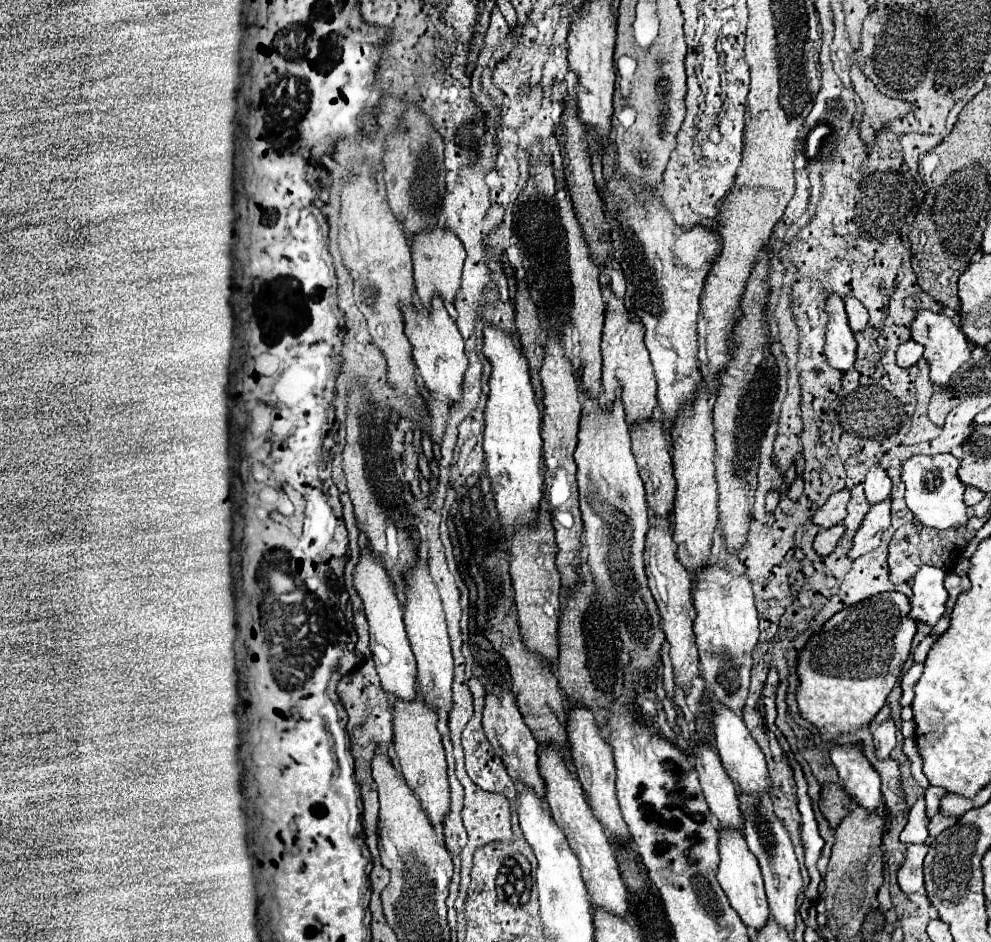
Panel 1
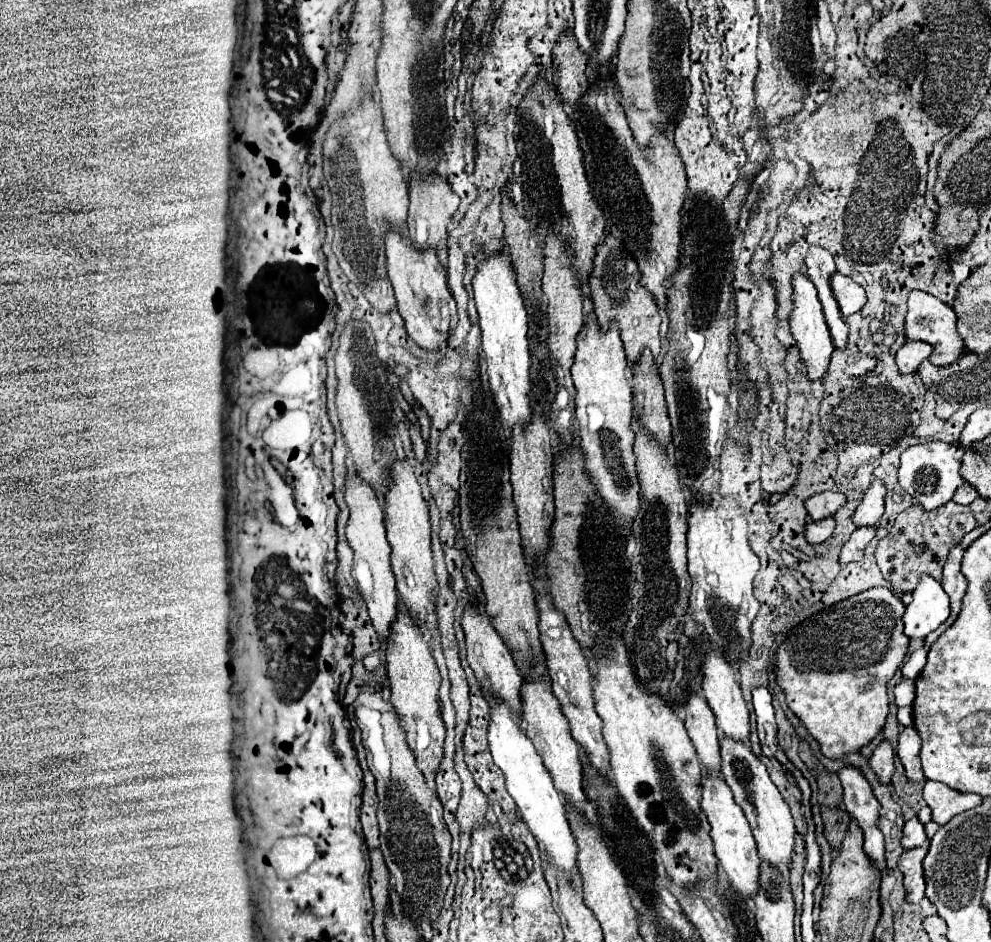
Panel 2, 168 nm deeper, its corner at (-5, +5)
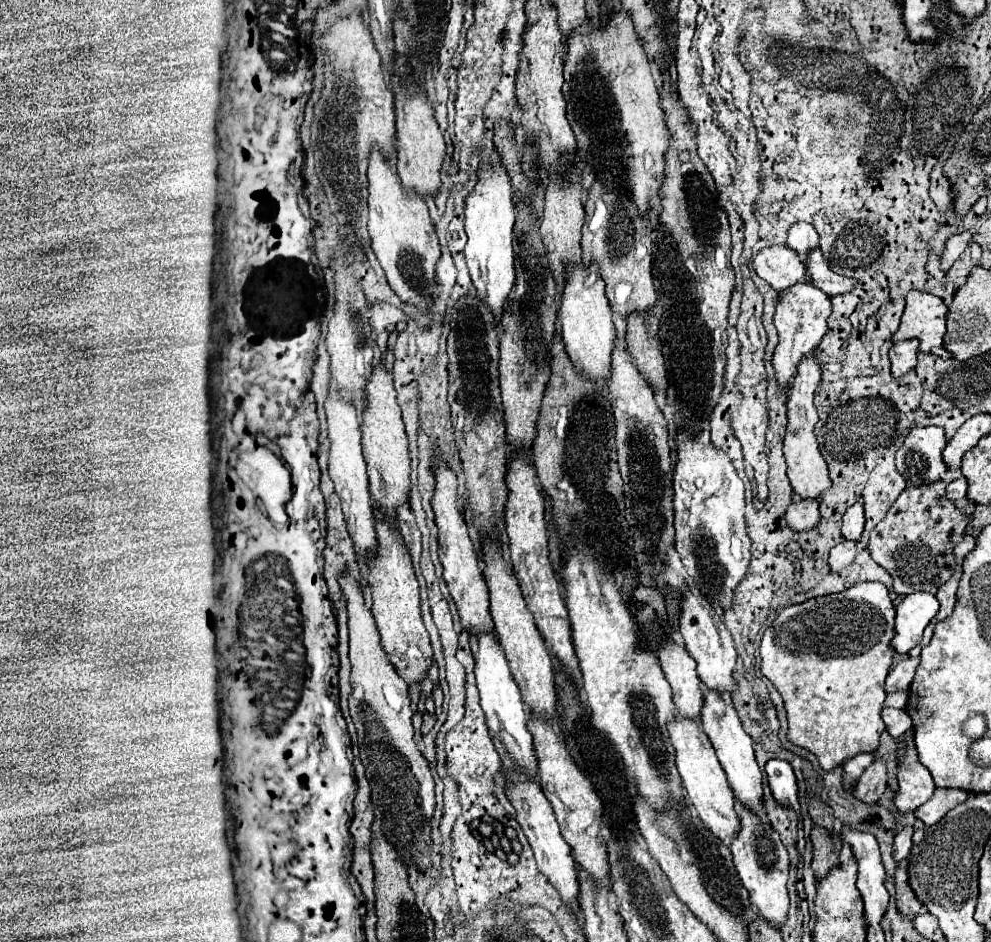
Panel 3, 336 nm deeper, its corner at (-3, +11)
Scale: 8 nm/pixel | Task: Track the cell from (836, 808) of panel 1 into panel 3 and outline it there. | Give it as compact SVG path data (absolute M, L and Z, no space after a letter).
M815 827L811 831L813 841L813 861L811 869L815 873L815 879L823 879L833 867L839 865L839 851L841 851L841 839L833 833L829 833L823 827Z

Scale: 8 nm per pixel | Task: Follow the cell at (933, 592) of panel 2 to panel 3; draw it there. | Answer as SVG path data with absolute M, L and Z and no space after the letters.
M911 593L897 605L895 617L895 637L891 647L897 653L909 653L921 643L923 629L937 615L939 601L931 593Z

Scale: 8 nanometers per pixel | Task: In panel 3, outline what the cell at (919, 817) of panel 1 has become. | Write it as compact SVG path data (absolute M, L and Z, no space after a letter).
M905 827L897 837L895 837L895 843L893 843L893 859L899 863L903 859L909 857L911 853L911 835L913 835L913 827Z

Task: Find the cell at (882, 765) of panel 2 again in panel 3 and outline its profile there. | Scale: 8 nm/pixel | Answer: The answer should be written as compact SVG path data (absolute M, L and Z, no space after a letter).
M875 759L865 773L861 775L861 779L855 785L855 797L867 805L875 805L879 801L879 797L885 793L887 789L887 769L885 769L885 761Z

